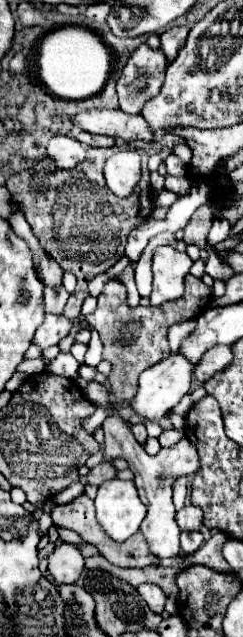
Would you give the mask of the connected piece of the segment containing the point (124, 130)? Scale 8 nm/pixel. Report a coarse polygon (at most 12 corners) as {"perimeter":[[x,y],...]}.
{"perimeter":[[83,111],[75,125],[125,141],[155,141],[141,115]]}

